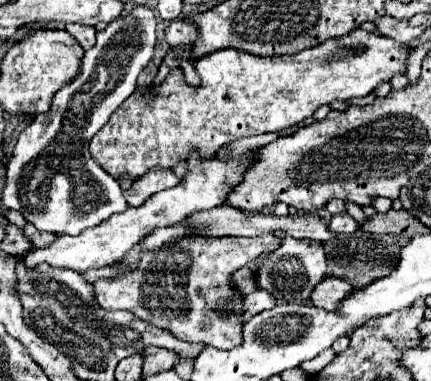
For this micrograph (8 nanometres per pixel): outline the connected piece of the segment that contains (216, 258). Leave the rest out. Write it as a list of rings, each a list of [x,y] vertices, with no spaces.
[[[274,232],[256,238],[192,238],[184,242],[166,244],[156,250],[144,250],[140,262],[132,270],[122,270],[116,278],[100,278],[94,282],[94,298],[104,310],[128,310],[134,316],[170,330],[180,340],[210,344],[216,348],[232,348],[240,342],[240,328],[244,316],[244,296],[236,290],[232,276],[262,252],[274,252],[280,240]]]

